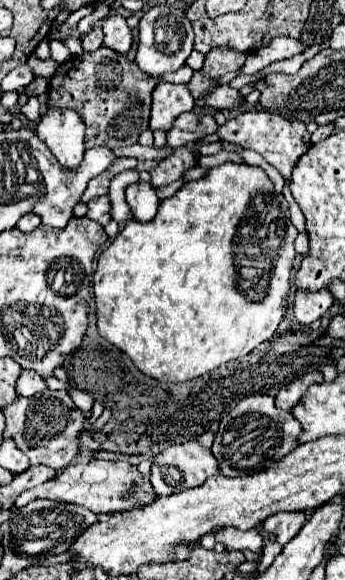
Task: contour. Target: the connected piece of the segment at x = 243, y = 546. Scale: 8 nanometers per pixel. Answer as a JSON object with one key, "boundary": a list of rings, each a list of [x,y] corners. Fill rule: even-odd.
{"boundary":[[[222,527],[222,531],[216,529],[212,535],[214,535],[216,541],[224,543],[224,547],[226,547],[228,551],[242,551],[248,561],[260,559],[262,535],[260,535],[256,529],[240,531],[240,529],[236,529],[236,527]]]}

